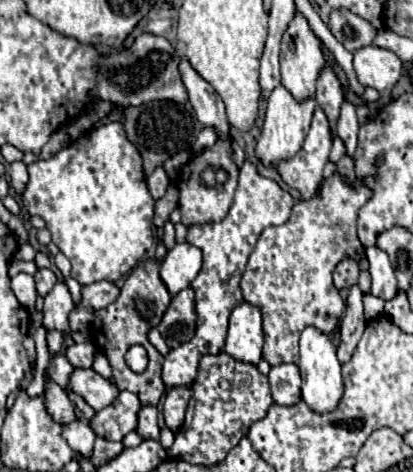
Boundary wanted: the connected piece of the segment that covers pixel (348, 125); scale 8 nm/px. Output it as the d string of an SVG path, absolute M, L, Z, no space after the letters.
M343 104L341 116L337 122L337 136L345 142L345 150L349 156L357 148L357 134L359 134L359 122L357 122L357 114L355 114L355 106Z

